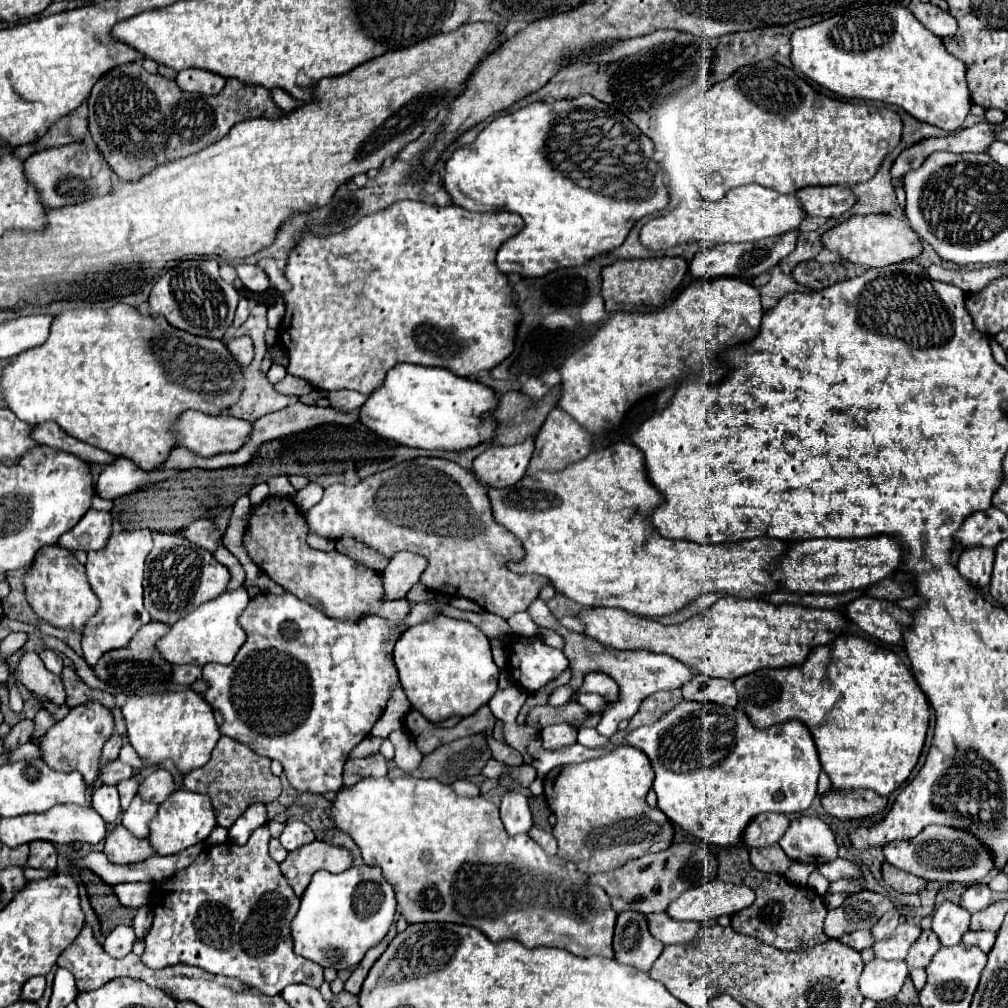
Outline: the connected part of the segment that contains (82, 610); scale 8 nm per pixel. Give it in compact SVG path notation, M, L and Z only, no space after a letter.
M54 544L54 548L44 548L34 558L34 564L24 574L24 592L38 618L62 630L82 632L86 620L98 610L98 598L86 580L84 566L74 558L70 550L64 550L58 544Z

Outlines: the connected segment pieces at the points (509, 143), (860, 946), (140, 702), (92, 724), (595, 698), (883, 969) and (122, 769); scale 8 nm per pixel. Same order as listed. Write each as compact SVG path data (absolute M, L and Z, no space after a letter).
M584 94L574 100L534 102L512 114L494 118L470 146L458 148L446 162L444 188L450 192L454 204L466 210L510 210L520 214L526 226L502 244L496 264L504 274L514 272L538 278L558 268L582 266L594 256L618 248L640 218L668 206L664 172L652 154L652 140L620 110L594 96Z
M856 930L852 934L842 936L840 942L844 942L846 946L852 946L856 950L864 950L864 948L872 948L874 946L874 936L872 936L870 930Z
M194 690L166 692L154 696L130 696L122 706L132 748L150 764L172 760L182 774L202 768L220 740L220 730L212 706Z
M92 700L86 704L80 704L76 708L70 708L68 716L60 722L56 722L46 736L38 740L42 748L42 760L58 772L80 772L86 786L92 790L96 778L98 778L98 760L102 754L104 742L112 736L114 730L114 718L108 708L104 708L100 702Z
M582 694L582 696L580 696L580 704L582 704L590 714L598 714L598 712L604 710L606 700L604 700L602 696L598 696L598 694Z
M872 960L864 966L864 972L858 980L860 992L870 1000L886 1000L900 992L904 978L908 976L906 962L894 960Z
M116 758L116 760L112 760L112 762L108 762L108 764L102 766L102 770L100 770L100 778L102 778L104 784L108 784L108 786L116 786L120 780L132 778L132 772L134 772L132 766L124 764L124 762L120 762L120 760Z

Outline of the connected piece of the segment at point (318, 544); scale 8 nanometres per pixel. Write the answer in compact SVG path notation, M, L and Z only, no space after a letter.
M308 530L308 544L310 544L312 548L316 548L316 550L326 550L326 552L334 550L334 542L332 542L332 540L326 540L326 538L310 532L310 530Z

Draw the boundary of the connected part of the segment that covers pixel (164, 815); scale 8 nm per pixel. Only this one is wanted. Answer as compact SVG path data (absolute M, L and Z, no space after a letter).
M176 790L164 804L160 804L158 814L150 820L150 846L160 856L172 856L184 848L190 848L210 836L216 826L216 814L212 802L206 794L196 794L188 790Z

